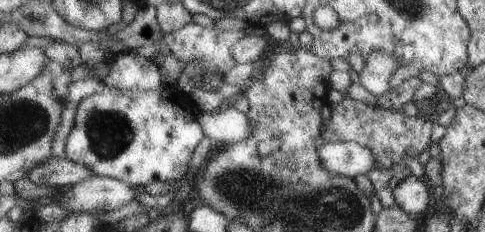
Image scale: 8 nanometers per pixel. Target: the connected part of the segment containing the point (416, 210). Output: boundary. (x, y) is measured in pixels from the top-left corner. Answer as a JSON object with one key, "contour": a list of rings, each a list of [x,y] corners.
{"contour":[[[405,174],[393,189],[396,203],[410,215],[423,215],[423,211],[429,207],[429,201],[431,201],[429,188],[425,185],[425,177]]]}

